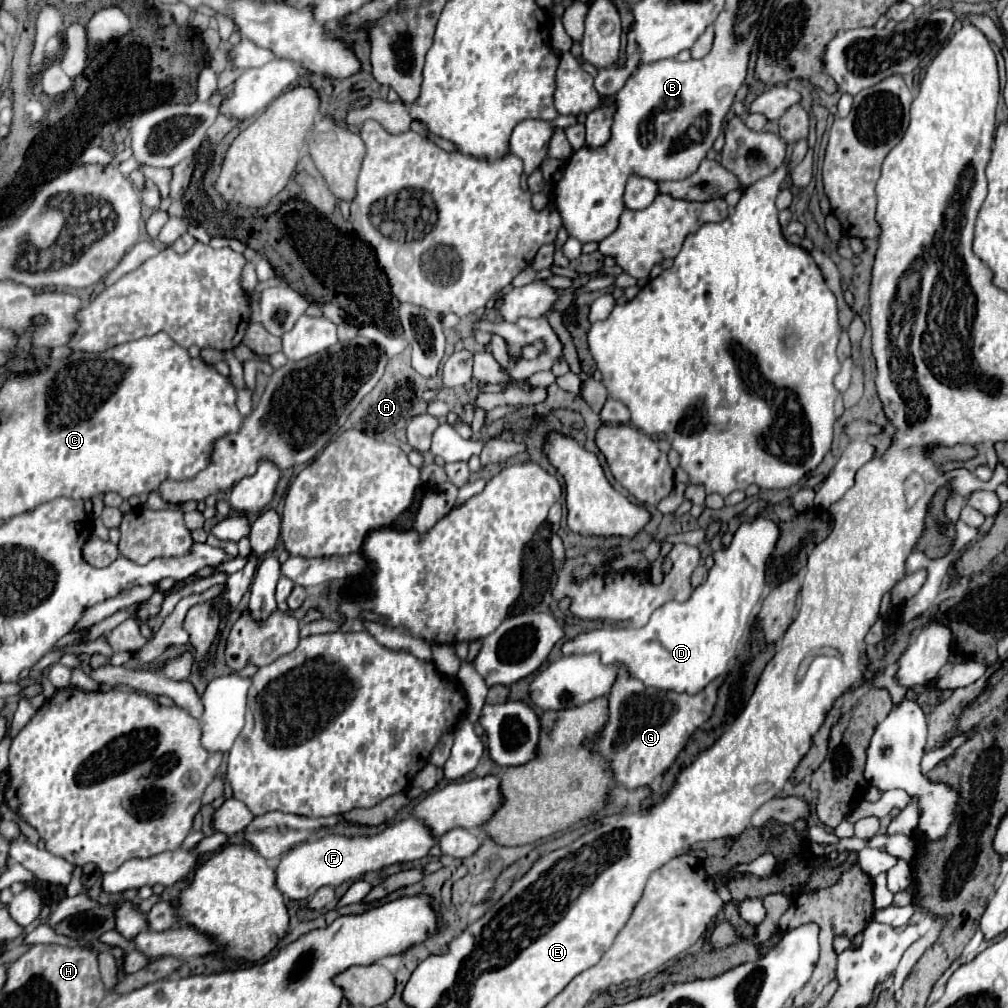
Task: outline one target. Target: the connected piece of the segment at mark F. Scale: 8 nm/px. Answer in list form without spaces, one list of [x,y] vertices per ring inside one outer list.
[[[409,817],[375,837],[341,837],[341,835],[325,835],[321,839],[311,839],[295,845],[285,855],[281,855],[277,863],[277,887],[289,899],[307,899],[319,887],[331,885],[337,887],[347,881],[359,879],[367,871],[379,871],[393,863],[407,863],[421,859],[429,853],[429,849],[437,843],[437,837],[429,831],[429,827],[417,819]]]

